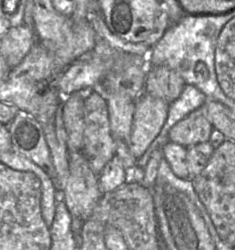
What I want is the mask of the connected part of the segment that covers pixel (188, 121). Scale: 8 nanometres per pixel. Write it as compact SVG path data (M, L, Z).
M200 107L176 122L169 130L168 138L169 141L188 148L198 143L207 142L212 129L213 126Z

